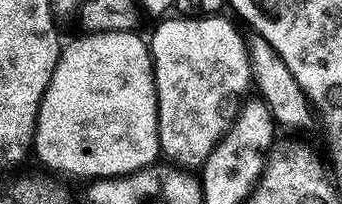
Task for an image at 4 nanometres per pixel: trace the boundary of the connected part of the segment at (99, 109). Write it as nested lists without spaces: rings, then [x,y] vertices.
[[[130,29],[85,34],[62,49],[37,113],[37,131],[33,137],[32,153],[37,154],[47,169],[70,174],[73,178],[112,180],[136,175],[159,158],[153,58],[149,55],[148,41],[135,33]]]

